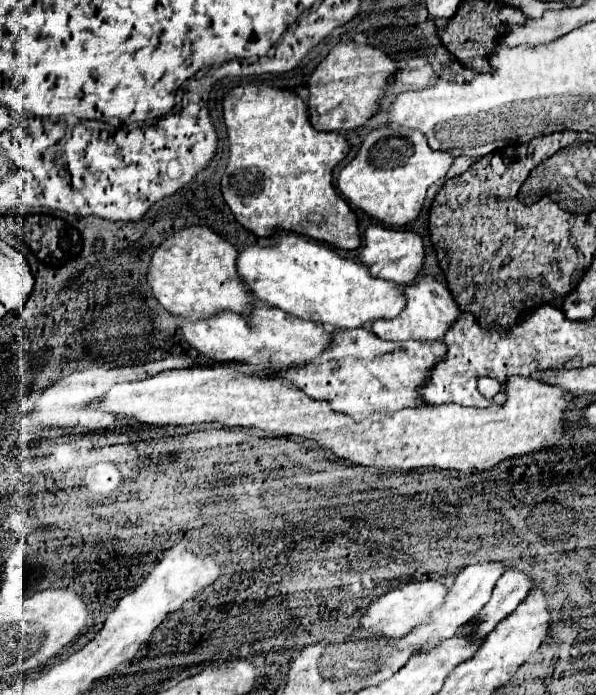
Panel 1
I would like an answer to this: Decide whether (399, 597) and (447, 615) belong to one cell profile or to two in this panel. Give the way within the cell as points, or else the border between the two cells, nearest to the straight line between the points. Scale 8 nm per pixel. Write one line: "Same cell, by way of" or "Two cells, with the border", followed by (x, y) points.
Two cells, with the border (406, 636), (414, 628), (419, 627), (420, 624), (427, 623), (431, 619), (431, 615), (444, 605), (448, 592)

